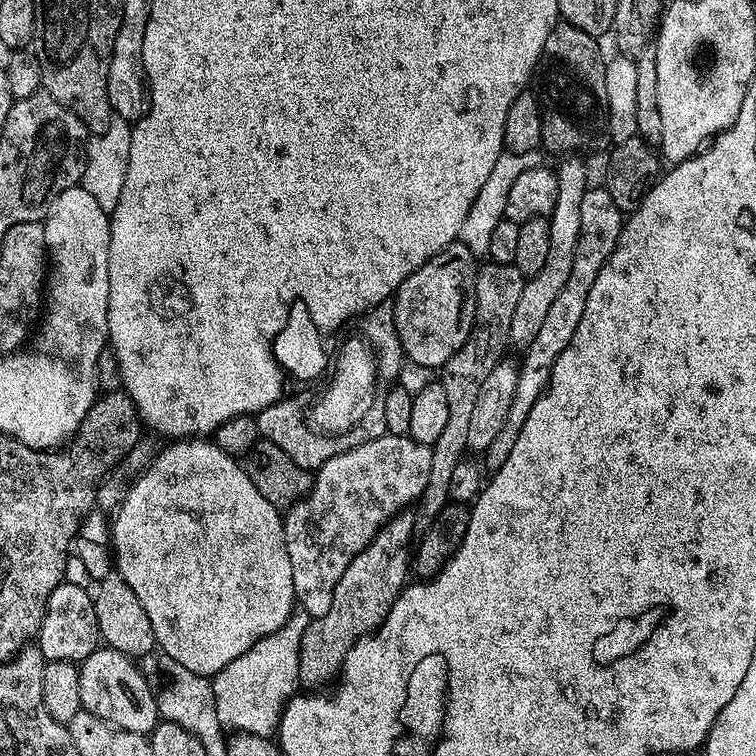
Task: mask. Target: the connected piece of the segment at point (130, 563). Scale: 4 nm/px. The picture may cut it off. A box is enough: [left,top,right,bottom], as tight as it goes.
[110,438,298,678]

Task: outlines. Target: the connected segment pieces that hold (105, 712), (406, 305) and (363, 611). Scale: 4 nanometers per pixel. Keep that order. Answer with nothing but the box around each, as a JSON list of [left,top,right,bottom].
[[78,646,158,734],[394,242,478,370],[298,514,414,690]]

